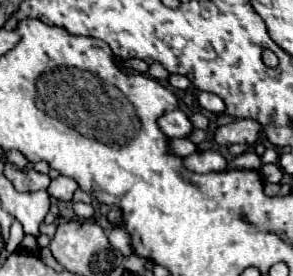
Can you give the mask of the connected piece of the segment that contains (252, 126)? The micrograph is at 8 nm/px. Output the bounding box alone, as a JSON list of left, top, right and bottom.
[215,118,261,146]

